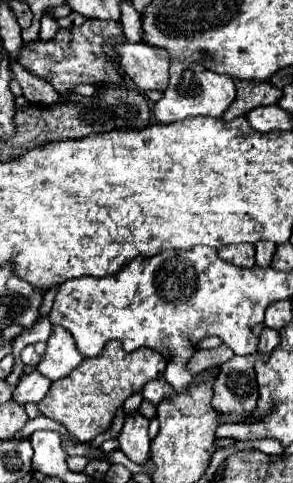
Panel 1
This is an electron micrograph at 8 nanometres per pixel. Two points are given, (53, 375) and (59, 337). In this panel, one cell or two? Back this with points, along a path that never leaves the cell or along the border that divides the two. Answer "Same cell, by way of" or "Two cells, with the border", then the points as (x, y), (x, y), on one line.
Same cell, by way of (61, 368), (66, 350)

